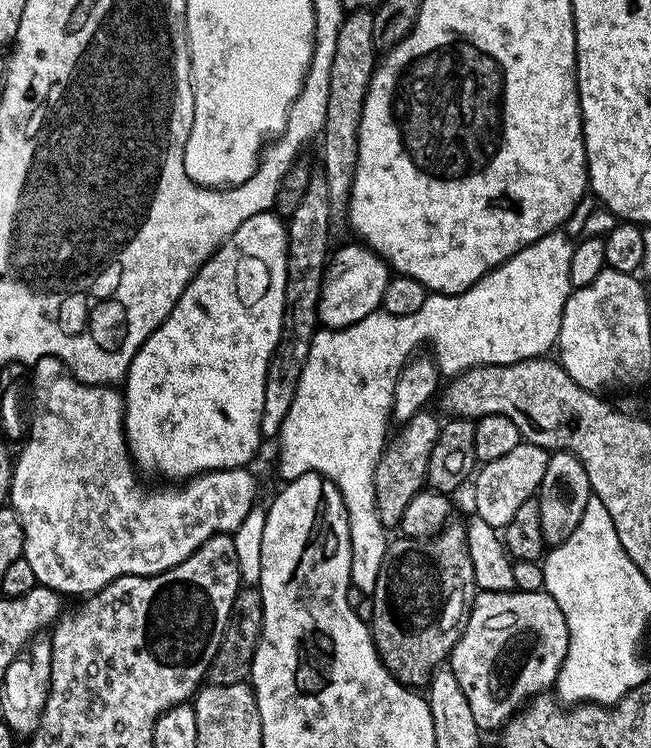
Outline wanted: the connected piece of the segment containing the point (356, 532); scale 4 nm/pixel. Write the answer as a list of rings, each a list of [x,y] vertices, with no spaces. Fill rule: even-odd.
[[[557,230],[546,234],[542,238],[538,238],[538,242],[534,242],[530,246],[526,246],[522,250],[518,250],[518,254],[514,254],[504,264],[500,264],[494,270],[490,270],[483,278],[474,286],[470,286],[465,292],[460,292],[456,296],[441,296],[439,294],[429,294],[426,302],[422,302],[418,314],[410,314],[409,316],[395,316],[386,311],[378,311],[374,314],[366,314],[366,318],[362,318],[362,322],[354,322],[354,326],[346,326],[345,328],[334,328],[331,330],[317,331],[316,336],[312,339],[310,346],[310,354],[306,358],[306,366],[302,366],[302,378],[298,382],[298,390],[294,394],[294,402],[290,402],[290,414],[286,414],[286,418],[280,427],[280,435],[278,443],[280,443],[280,472],[284,478],[301,476],[307,472],[317,472],[320,476],[327,477],[338,486],[338,490],[344,499],[344,505],[348,511],[348,525],[350,526],[350,546],[352,547],[352,561],[350,562],[350,574],[352,575],[352,588],[355,591],[360,591],[360,594],[370,594],[374,590],[374,586],[378,582],[378,570],[382,570],[382,558],[386,554],[390,543],[389,533],[386,531],[383,522],[378,518],[378,510],[374,502],[374,470],[378,466],[380,456],[384,452],[384,445],[389,439],[390,431],[388,432],[388,424],[390,425],[390,417],[392,414],[392,403],[394,402],[394,382],[398,378],[398,374],[404,369],[405,364],[413,359],[415,350],[419,344],[428,343],[431,355],[434,357],[439,369],[440,375],[444,378],[458,376],[465,372],[467,368],[475,368],[478,364],[513,364],[514,362],[522,362],[523,360],[531,360],[533,358],[543,357],[545,354],[557,347],[560,339],[560,323],[562,322],[562,310],[566,306],[569,296],[572,295],[574,289],[570,282],[570,262],[572,261],[573,241],[568,241],[563,236],[563,231]]]

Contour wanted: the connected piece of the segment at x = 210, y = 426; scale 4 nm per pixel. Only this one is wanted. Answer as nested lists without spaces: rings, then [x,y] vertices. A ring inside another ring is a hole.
[[[275,211],[259,212],[254,218],[246,218],[238,230],[227,240],[200,269],[197,270],[186,290],[178,298],[174,310],[146,338],[146,342],[134,354],[128,367],[128,374],[122,381],[124,398],[124,440],[128,443],[128,452],[132,462],[141,473],[153,472],[156,476],[165,476],[168,482],[187,482],[202,472],[217,472],[219,468],[243,468],[251,465],[252,455],[260,448],[262,437],[262,398],[266,386],[266,370],[272,357],[274,346],[282,330],[284,313],[284,295],[286,294],[286,262],[288,261],[288,230],[285,221]]]

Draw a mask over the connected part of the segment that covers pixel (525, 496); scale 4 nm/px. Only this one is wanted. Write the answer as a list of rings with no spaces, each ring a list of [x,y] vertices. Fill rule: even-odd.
[[[522,442],[508,451],[503,458],[494,458],[494,462],[483,465],[475,473],[476,480],[476,509],[475,515],[482,518],[482,522],[490,522],[498,530],[504,529],[514,518],[518,506],[522,502],[533,499],[539,493],[542,474],[546,474],[546,462],[549,449],[539,448],[533,444]]]

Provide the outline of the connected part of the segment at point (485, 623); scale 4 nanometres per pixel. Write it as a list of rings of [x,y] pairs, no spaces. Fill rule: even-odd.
[[[477,591],[468,610],[466,626],[450,657],[452,673],[462,686],[462,694],[466,694],[466,702],[470,702],[477,726],[481,730],[503,729],[532,697],[547,693],[556,683],[567,649],[566,618],[549,592]]]

